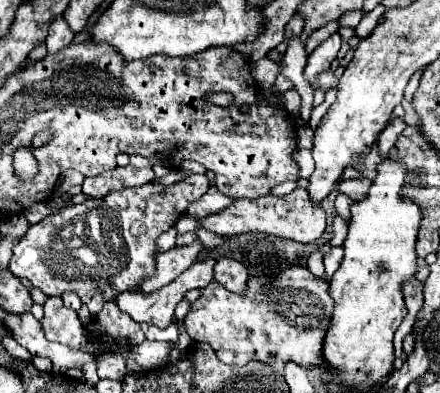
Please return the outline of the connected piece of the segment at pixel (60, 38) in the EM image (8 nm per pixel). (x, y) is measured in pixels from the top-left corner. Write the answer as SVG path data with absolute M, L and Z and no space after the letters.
M58 17L58 21L54 21L54 25L50 25L50 33L46 37L46 47L48 53L58 53L60 49L68 47L74 39L74 33L70 33L70 29L66 29L66 21L64 17Z

